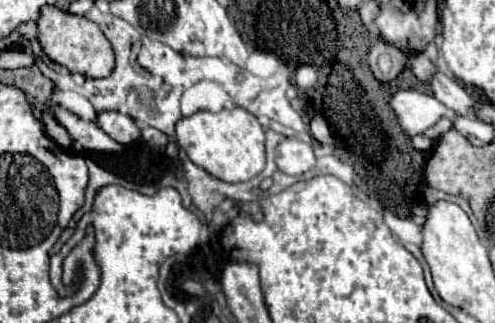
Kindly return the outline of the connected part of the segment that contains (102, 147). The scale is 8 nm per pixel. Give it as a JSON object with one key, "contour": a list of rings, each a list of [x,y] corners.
{"contour":[[[50,106],[48,108],[56,120],[70,132],[70,136],[84,148],[84,150],[92,150],[92,152],[106,152],[106,154],[122,154],[124,146],[118,144],[116,140],[112,140],[110,136],[106,136],[106,132],[102,132],[96,124],[92,122],[84,122],[80,118],[76,118],[74,114],[62,110],[60,106]]]}

